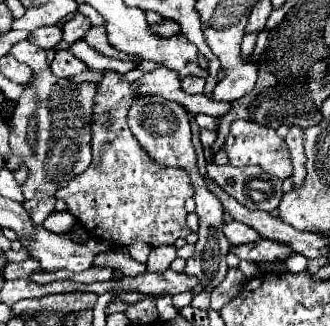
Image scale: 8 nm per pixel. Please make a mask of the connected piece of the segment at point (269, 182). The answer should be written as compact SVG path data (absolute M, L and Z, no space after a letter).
M204 149L206 157L206 173L212 181L216 181L230 197L234 197L240 205L256 211L274 211L284 195L282 181L260 167L232 167L232 165L216 165L210 161L212 151Z

